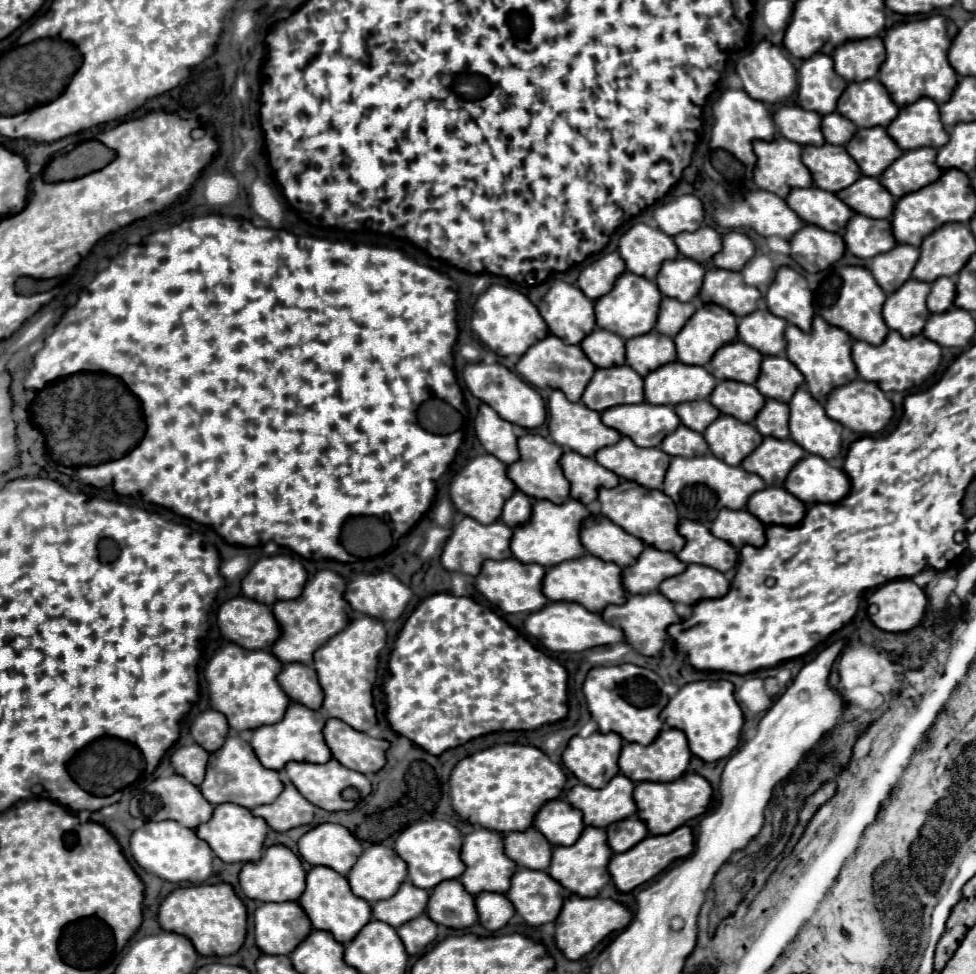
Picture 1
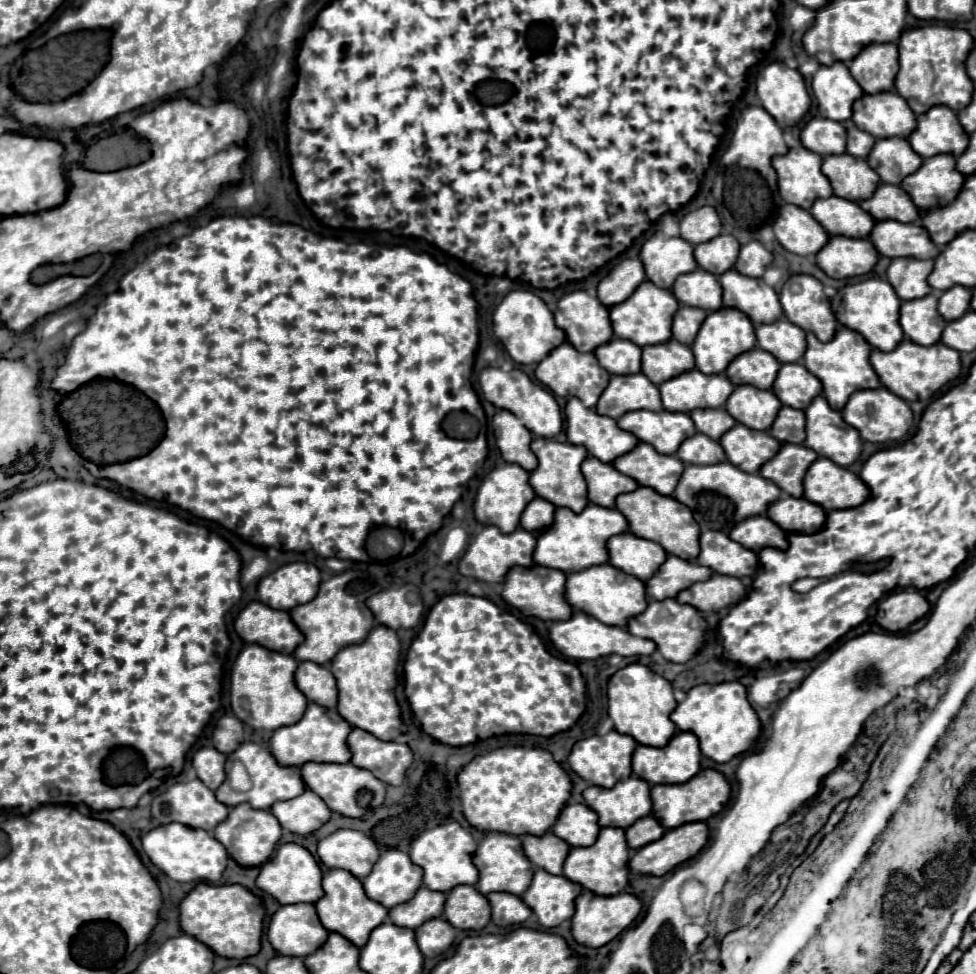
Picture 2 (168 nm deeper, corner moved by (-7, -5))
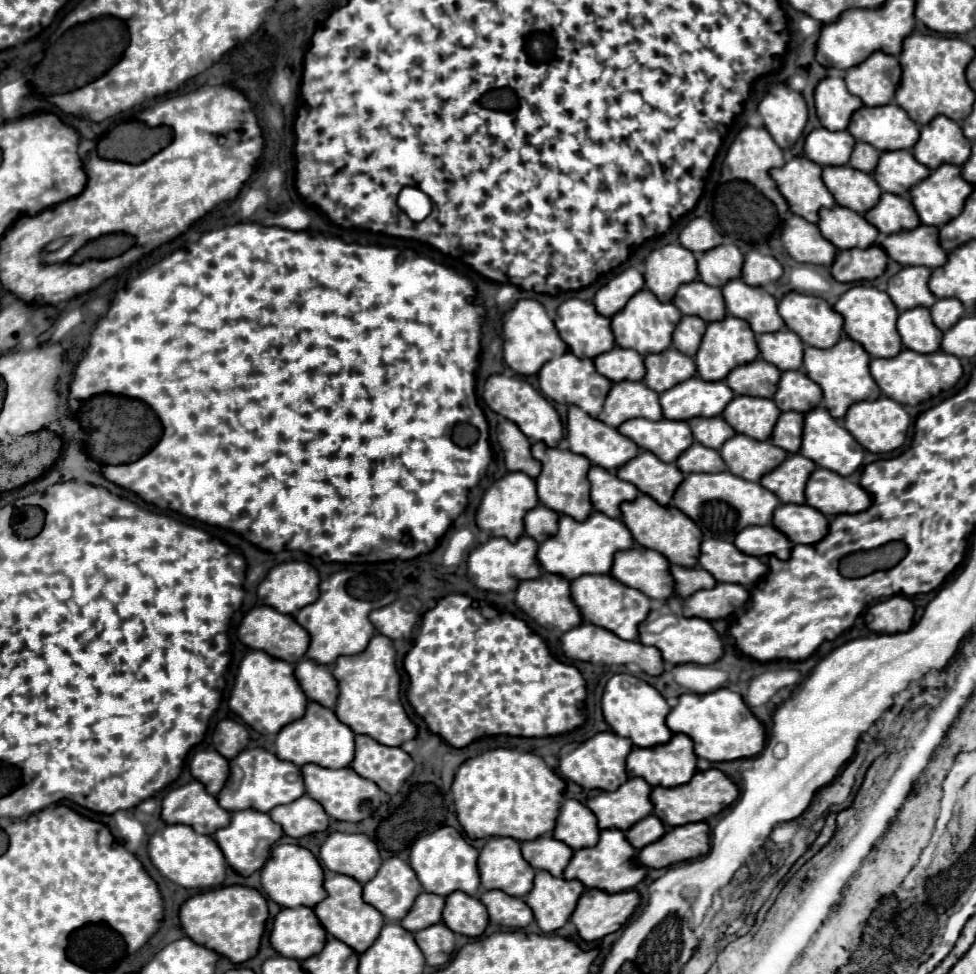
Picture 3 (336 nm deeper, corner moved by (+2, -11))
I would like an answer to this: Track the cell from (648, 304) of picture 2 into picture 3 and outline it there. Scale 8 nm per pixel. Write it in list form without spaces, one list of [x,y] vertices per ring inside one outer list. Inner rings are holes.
[[[641,289],[629,299],[629,303],[619,313],[611,317],[611,327],[619,347],[633,349],[645,357],[653,351],[665,351],[671,347],[671,335],[681,317],[681,311],[677,311],[673,303],[661,303],[649,289]]]

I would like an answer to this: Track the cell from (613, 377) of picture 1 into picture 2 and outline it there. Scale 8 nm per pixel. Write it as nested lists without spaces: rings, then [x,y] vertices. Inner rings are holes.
[[[644,373],[612,375],[594,409],[598,415],[618,419],[622,413],[634,409],[662,411],[662,401],[658,397],[658,387],[650,383]]]

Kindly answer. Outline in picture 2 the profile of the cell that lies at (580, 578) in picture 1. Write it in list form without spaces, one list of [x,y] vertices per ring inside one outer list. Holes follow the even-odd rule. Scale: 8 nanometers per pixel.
[[[604,563],[604,565],[588,567],[584,571],[568,573],[566,601],[574,607],[574,611],[590,613],[592,617],[598,617],[598,621],[606,625],[626,627],[626,621],[634,617],[634,613],[642,613],[642,609],[646,609],[646,591],[642,589],[640,579]]]

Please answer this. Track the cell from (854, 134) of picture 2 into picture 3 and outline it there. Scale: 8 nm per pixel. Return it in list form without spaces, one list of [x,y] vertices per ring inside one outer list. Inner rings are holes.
[[[857,143],[855,145],[855,151],[851,155],[851,161],[849,165],[853,169],[859,169],[859,171],[865,171],[865,173],[873,173],[875,167],[877,167],[877,159],[879,159],[879,151],[875,147],[871,147],[869,143]]]

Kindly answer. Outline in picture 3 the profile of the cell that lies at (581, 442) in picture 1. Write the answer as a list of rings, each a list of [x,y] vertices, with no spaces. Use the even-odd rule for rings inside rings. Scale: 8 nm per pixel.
[[[575,405],[569,407],[569,415],[567,415],[567,441],[569,441],[569,449],[573,453],[585,455],[593,465],[613,469],[613,471],[623,467],[629,459],[637,457],[637,453],[639,453],[637,443],[633,443],[629,437],[621,435],[617,429],[601,423],[599,419],[591,417],[589,413],[585,413],[583,409],[579,409]]]

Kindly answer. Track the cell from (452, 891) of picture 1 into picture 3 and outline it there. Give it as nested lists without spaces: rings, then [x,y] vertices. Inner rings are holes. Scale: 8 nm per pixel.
[[[455,891],[447,897],[445,909],[443,909],[443,923],[461,935],[467,937],[479,937],[483,935],[487,923],[489,923],[489,915],[485,905],[463,893],[463,891]]]

